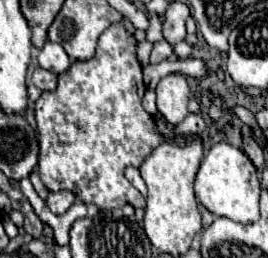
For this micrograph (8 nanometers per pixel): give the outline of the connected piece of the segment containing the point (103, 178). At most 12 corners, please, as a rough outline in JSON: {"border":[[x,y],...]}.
{"border":[[106,28],[34,104],[40,176],[100,210],[164,136],[136,38]]}

